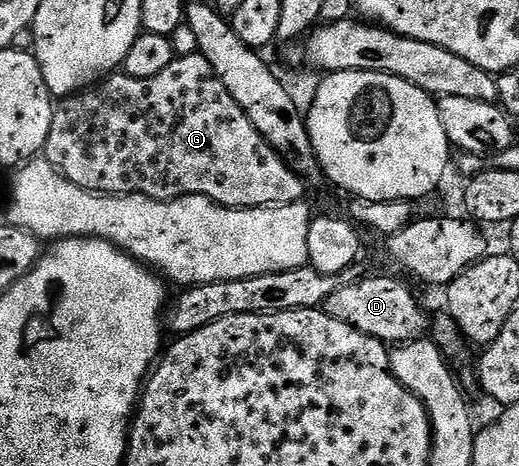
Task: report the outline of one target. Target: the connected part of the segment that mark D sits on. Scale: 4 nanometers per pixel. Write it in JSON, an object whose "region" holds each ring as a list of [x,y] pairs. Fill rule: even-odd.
{"region":[[[384,275],[378,276],[377,279],[361,277],[356,283],[340,287],[338,293],[330,293],[330,297],[326,297],[322,309],[327,315],[334,317],[334,321],[346,321],[346,325],[380,340],[385,345],[410,343],[414,339],[421,338],[430,327],[430,319],[424,316],[424,311],[420,308],[415,293],[406,284],[399,283],[396,279],[387,279]]]}

